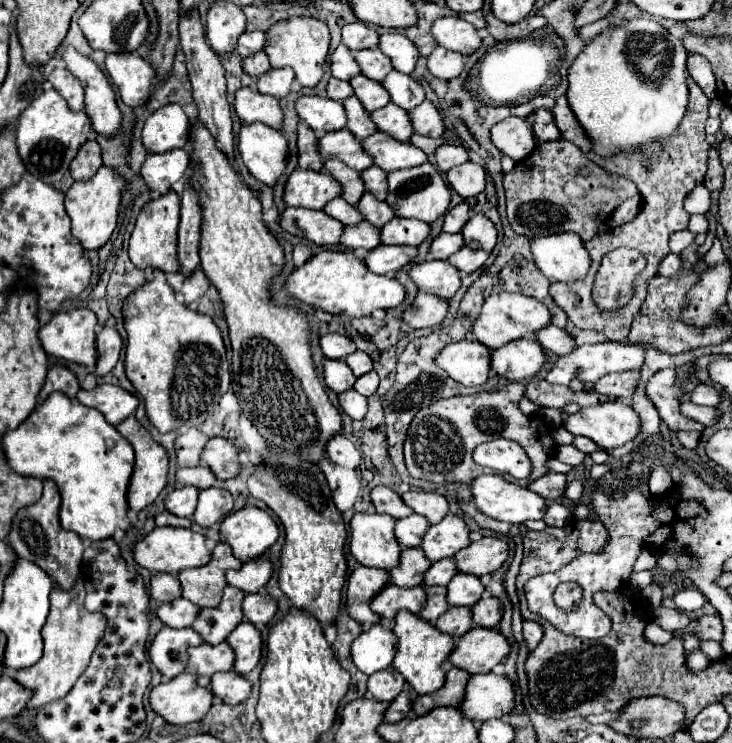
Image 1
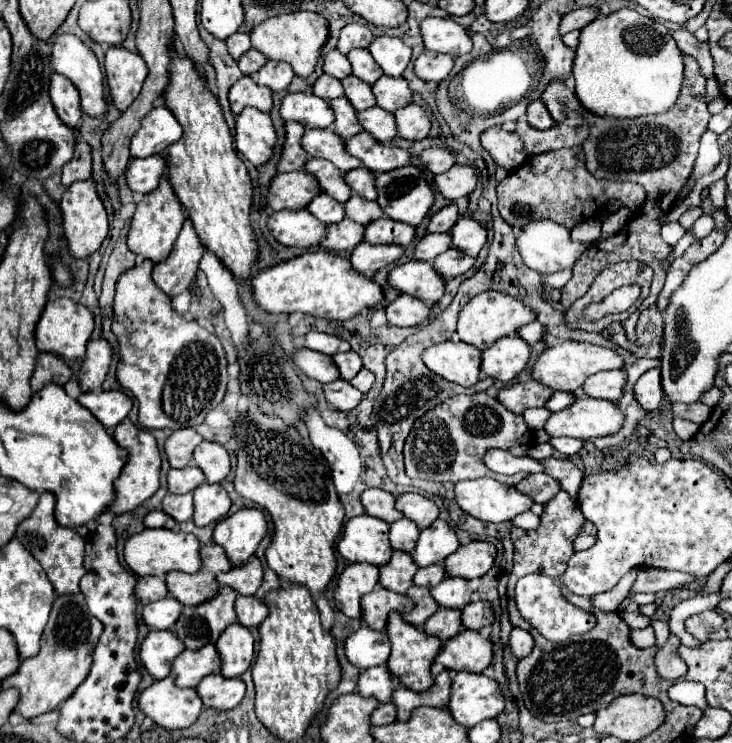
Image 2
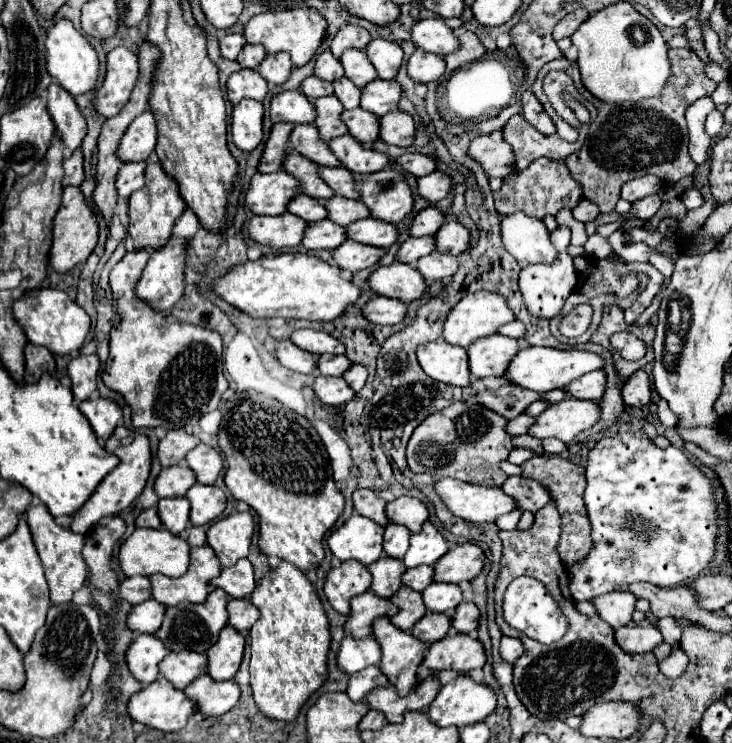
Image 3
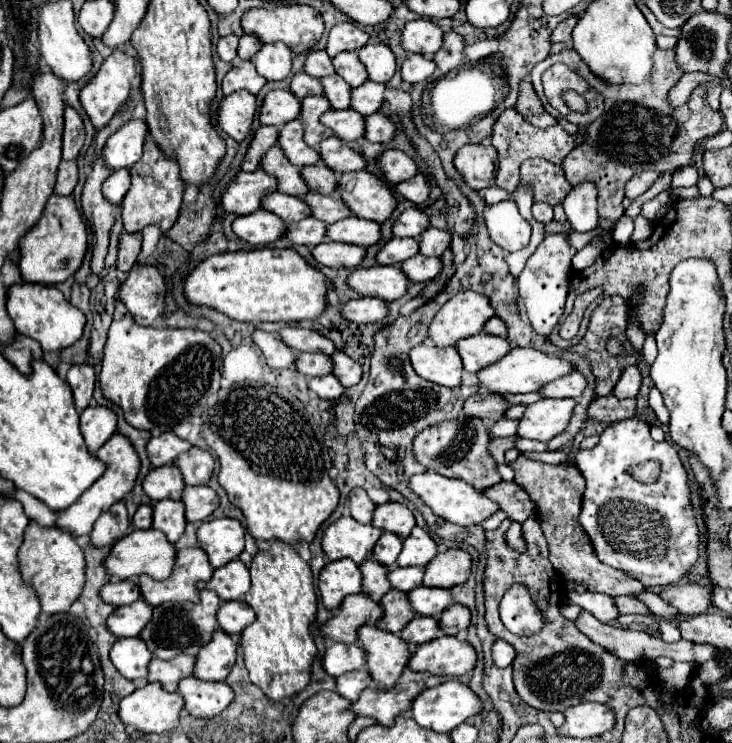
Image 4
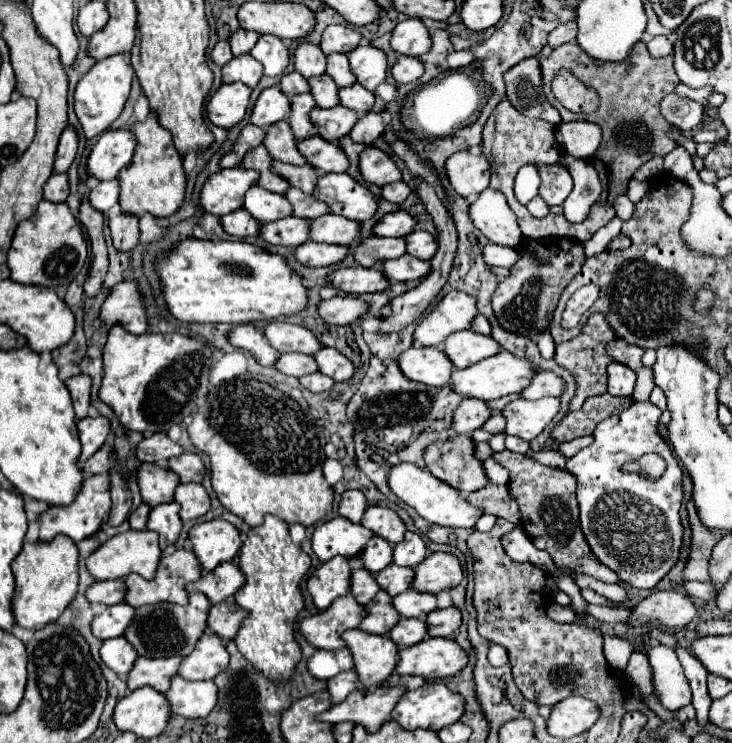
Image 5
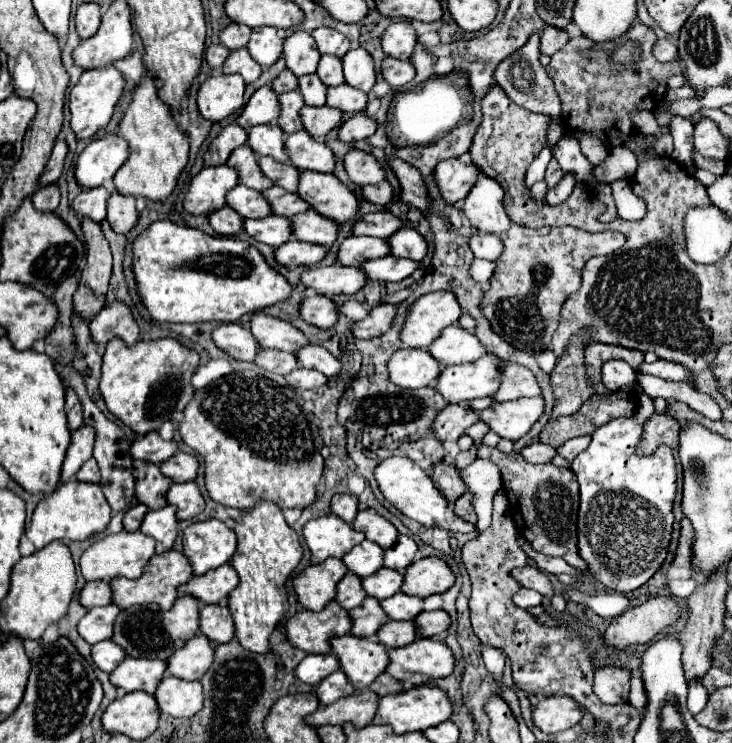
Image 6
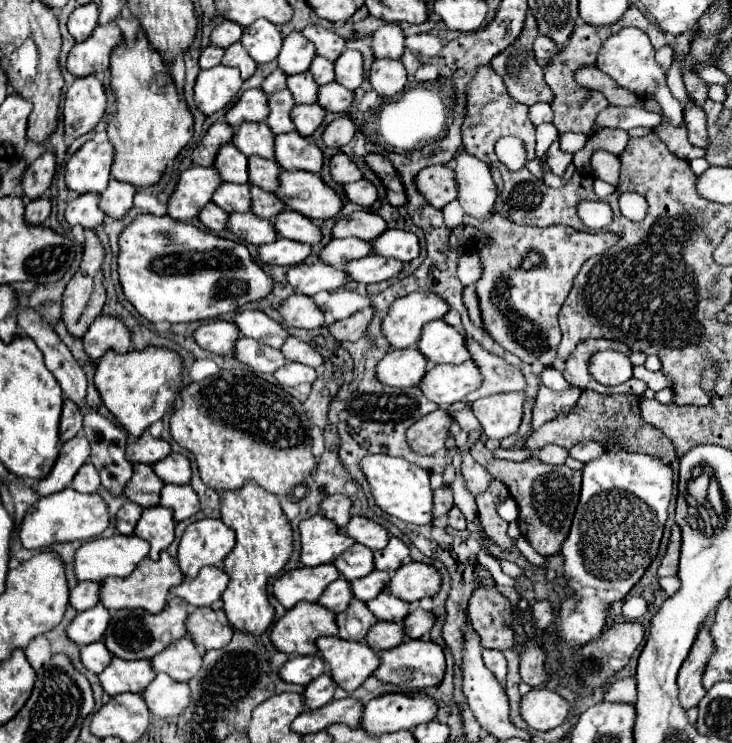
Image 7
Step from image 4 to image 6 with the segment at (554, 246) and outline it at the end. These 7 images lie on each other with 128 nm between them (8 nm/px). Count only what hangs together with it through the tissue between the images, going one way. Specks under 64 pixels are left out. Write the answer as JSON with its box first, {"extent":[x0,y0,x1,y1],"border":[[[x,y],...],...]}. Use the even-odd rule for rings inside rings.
{"extent":[469,233,556,374],"border":[[[490,233],[472,235],[469,245],[476,258],[490,261],[495,261],[504,249],[499,236]],[[546,350],[546,352],[538,354],[538,364],[540,364],[540,368],[542,368],[546,374],[552,374],[552,370],[554,370],[554,366],[556,366],[556,356],[554,356],[554,352],[552,352],[552,350]]]}

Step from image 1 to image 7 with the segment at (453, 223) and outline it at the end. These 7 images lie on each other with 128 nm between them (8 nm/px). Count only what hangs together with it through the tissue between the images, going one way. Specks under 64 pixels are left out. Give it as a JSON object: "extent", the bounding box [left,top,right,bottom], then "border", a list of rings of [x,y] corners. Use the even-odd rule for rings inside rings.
{"extent":[332,210,386,240],"border":[[[368,210],[352,212],[350,216],[340,218],[332,228],[332,238],[360,238],[360,240],[374,240],[380,232],[386,230],[386,222]]]}

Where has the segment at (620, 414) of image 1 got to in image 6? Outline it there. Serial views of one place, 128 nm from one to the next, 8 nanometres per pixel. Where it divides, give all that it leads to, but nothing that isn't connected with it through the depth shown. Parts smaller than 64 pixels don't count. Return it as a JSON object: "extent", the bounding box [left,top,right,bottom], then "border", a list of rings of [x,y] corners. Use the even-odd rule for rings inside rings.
{"extent":[478,396,544,440],"border":[[[536,396],[512,402],[492,402],[492,406],[482,410],[478,416],[500,438],[518,440],[540,418],[542,410],[544,410],[544,400]]]}

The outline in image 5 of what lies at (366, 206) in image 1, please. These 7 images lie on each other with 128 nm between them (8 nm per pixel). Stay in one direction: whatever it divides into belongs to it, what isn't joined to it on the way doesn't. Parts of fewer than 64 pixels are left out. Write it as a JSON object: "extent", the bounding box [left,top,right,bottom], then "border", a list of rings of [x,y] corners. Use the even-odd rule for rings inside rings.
{"extent":[286,188,330,218],"border":[[[288,188],[286,190],[286,200],[292,204],[292,216],[300,216],[300,218],[318,218],[322,214],[330,214],[330,208],[326,204],[322,204],[320,200],[316,200],[314,196],[304,194],[298,188]],[[300,210],[300,212],[294,212]]]}

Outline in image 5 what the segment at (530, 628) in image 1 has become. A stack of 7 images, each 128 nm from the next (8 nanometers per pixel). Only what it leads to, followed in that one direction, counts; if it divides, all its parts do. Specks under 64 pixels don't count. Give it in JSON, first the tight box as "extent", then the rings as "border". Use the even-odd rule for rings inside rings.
{"extent":[488,644,508,666],"border":[[[490,644],[490,650],[488,650],[488,662],[492,666],[504,666],[508,662],[508,654],[506,654],[506,648],[500,648],[498,644]]]}

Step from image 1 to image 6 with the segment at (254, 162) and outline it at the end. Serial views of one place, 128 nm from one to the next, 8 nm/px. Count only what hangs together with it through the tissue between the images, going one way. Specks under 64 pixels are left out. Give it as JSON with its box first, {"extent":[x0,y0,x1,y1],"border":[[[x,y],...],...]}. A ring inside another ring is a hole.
{"extent":[198,74,244,122],"border":[[[212,74],[198,90],[202,118],[220,122],[244,106],[244,80],[240,74]]]}

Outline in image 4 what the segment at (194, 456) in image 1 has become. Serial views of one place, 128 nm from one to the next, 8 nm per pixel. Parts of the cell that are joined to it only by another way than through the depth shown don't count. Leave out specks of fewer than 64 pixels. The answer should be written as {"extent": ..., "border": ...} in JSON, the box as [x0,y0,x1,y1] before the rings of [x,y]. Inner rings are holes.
{"extent":[146,432,190,466],"border":[[[162,432],[160,436],[152,438],[146,444],[146,454],[152,462],[152,466],[164,466],[172,464],[178,454],[188,452],[190,444],[186,440],[180,440],[174,432]]]}

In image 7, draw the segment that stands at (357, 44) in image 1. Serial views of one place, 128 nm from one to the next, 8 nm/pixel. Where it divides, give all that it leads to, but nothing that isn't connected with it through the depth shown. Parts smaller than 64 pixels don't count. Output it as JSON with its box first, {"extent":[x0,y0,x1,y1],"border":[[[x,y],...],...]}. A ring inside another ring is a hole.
{"extent":[302,26,346,62],"border":[[[306,26],[302,30],[302,34],[314,44],[316,54],[328,58],[330,62],[334,62],[342,52],[344,52],[344,44],[346,40],[322,26]]]}

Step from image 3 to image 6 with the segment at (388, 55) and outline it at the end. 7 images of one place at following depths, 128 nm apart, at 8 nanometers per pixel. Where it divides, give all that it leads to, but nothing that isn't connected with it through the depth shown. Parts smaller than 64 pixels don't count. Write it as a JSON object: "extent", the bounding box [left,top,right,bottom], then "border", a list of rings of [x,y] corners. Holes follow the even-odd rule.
{"extent":[342,48,376,92],"border":[[[352,48],[342,58],[342,64],[344,64],[346,84],[350,84],[362,92],[372,90],[372,86],[376,84],[376,70],[374,70],[372,56],[364,48]]]}

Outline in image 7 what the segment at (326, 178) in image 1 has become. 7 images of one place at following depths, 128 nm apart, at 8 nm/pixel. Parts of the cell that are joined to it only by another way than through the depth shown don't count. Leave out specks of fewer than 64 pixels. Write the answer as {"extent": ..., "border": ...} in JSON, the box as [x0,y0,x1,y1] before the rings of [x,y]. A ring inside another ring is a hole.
{"extent":[166,166,220,220],"border":[[[190,166],[178,178],[178,184],[168,198],[166,214],[174,220],[188,220],[198,214],[198,210],[212,200],[214,190],[220,186],[220,176],[216,168]]]}

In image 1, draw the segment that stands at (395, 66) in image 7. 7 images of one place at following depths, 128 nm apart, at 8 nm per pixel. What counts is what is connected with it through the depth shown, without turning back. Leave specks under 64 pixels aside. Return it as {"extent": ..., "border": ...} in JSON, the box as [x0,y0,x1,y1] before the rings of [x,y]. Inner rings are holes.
{"extent":[426,48,464,80],"border":[[[434,48],[434,52],[426,58],[426,68],[432,76],[440,80],[456,78],[464,68],[464,56],[458,52],[450,52],[446,48]]]}

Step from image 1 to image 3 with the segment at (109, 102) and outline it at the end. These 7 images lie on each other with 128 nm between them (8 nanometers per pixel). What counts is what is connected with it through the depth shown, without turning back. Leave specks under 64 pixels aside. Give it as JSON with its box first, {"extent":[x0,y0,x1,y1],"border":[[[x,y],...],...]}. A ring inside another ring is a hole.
{"extent":[46,18,98,96],"border":[[[60,18],[46,32],[46,52],[48,52],[48,72],[58,80],[58,84],[68,90],[72,96],[90,92],[96,86],[98,78],[98,56],[88,40],[72,26],[68,18]]]}

